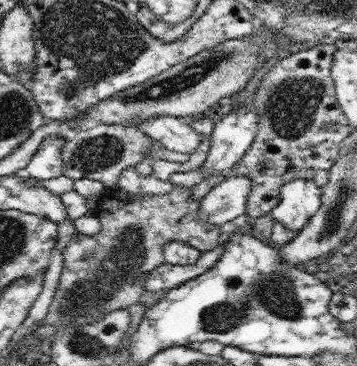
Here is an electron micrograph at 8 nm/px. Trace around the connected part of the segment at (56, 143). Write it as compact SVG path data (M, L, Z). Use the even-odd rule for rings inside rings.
M48 136L44 138L25 167L28 177L48 181L48 179L65 175L64 162L62 162L64 143L64 137Z

